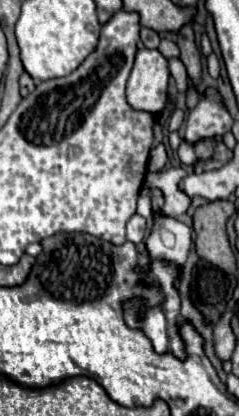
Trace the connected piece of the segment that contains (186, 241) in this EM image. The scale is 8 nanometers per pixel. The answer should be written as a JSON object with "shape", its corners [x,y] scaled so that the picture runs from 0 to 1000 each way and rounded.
{"shape":[[[649,514],[640,553],[615,572],[615,601],[649,625],[724,635],[749,654],[774,639],[799,596],[799,548],[732,524],[690,524]]]}

